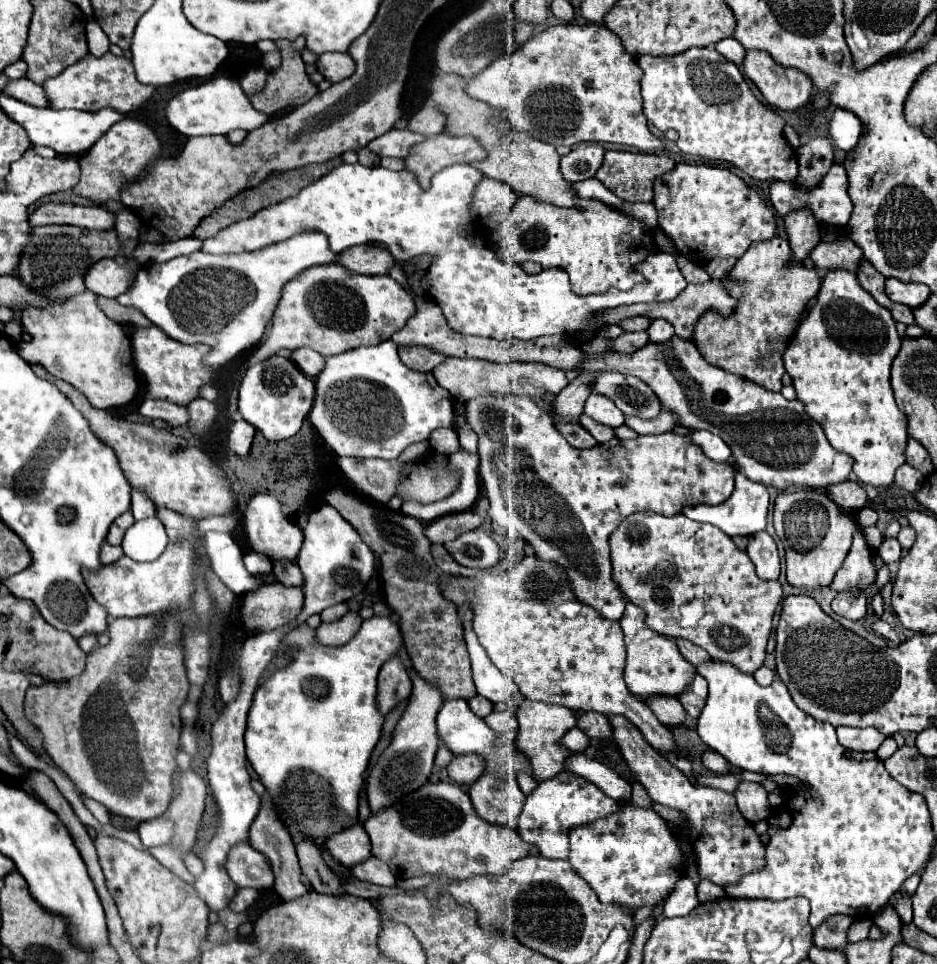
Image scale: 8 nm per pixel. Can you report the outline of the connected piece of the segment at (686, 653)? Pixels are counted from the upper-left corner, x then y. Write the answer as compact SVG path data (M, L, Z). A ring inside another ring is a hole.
M678 640L678 648L680 648L682 656L684 656L690 664L694 664L694 666L700 666L702 662L708 662L708 660L710 660L710 656L706 654L706 650L702 650L700 646L694 646L694 644L688 642L688 640Z

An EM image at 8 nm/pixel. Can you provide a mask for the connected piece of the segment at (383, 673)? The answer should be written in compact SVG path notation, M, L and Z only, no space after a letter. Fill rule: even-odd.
M396 654L392 656L378 674L378 706L384 714L388 714L398 702L410 696L412 680L404 660Z

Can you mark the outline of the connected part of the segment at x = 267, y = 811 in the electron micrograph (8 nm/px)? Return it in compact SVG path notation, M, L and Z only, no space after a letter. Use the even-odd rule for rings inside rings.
M264 794L262 798L264 798L262 808L260 808L258 816L254 818L254 824L250 826L250 846L256 848L258 852L262 852L270 860L270 866L272 866L274 876L276 876L274 890L280 894L280 898L284 902L290 902L290 900L302 898L308 892L308 888L300 882L300 866L298 866L296 848L294 848L294 842L292 842L290 834L286 832L286 828L282 828L282 824L278 824L278 820L274 820L276 814L274 814L274 808L272 808L272 802L270 802L268 794Z

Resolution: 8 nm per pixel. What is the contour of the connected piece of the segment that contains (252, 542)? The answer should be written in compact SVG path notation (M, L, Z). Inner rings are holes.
M256 494L250 498L242 516L242 528L246 534L248 546L258 554L268 556L270 560L284 560L284 562L296 560L304 542L302 530L282 514L280 502L270 494Z

